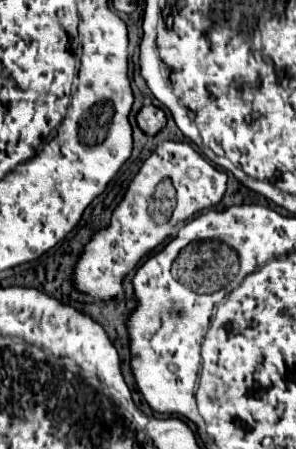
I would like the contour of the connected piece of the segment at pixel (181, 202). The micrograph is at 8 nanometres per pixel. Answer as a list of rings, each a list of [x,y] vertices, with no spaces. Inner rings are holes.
[[[165,141],[163,145],[159,145],[157,151],[153,151],[153,155],[143,163],[139,173],[129,183],[123,201],[113,211],[109,227],[93,233],[89,243],[79,253],[79,259],[73,267],[73,277],[71,277],[73,287],[79,293],[85,293],[97,301],[117,301],[119,295],[123,293],[123,279],[127,277],[127,273],[131,273],[147,253],[151,253],[171,233],[175,233],[175,225],[187,221],[199,211],[219,205],[219,201],[225,195],[227,181],[227,173],[221,169],[215,169],[211,162],[197,153],[189,143]],[[165,177],[171,179],[177,191],[177,205],[171,221],[165,225],[157,225],[151,221],[147,213],[147,205],[151,201],[151,195],[157,183]]]

